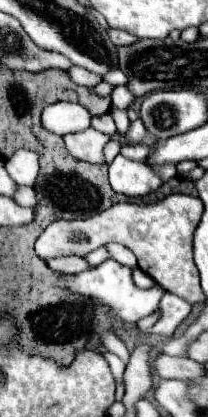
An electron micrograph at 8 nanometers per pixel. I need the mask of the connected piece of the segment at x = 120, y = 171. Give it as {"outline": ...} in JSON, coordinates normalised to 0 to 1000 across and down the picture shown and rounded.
{"outline":[[[567,369],[529,393],[529,441],[558,460],[606,470],[702,470],[769,451],[779,427],[750,422],[712,393],[644,388]]]}

